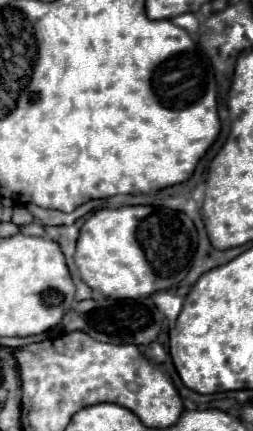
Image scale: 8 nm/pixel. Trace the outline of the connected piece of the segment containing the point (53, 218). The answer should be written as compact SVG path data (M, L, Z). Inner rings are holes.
M92 200L92 202L86 202L82 204L80 208L76 208L72 214L66 214L66 212L60 212L60 210L46 210L46 208L40 208L40 206L34 206L34 204L28 204L26 208L34 214L34 218L38 218L44 226L60 226L60 224L72 224L76 222L78 218L82 218L84 214L88 214L90 210L98 208L102 204L102 200Z

